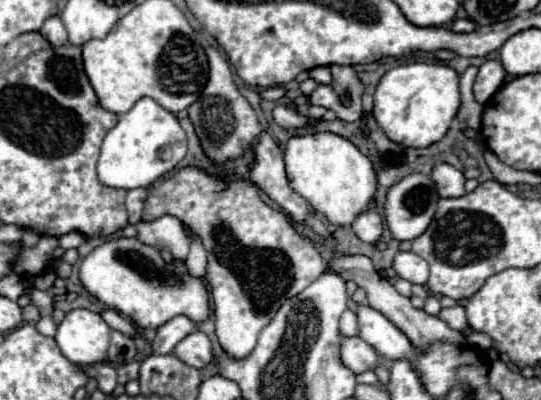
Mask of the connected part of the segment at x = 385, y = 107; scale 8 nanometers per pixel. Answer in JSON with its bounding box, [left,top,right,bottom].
[372,63,462,147]

